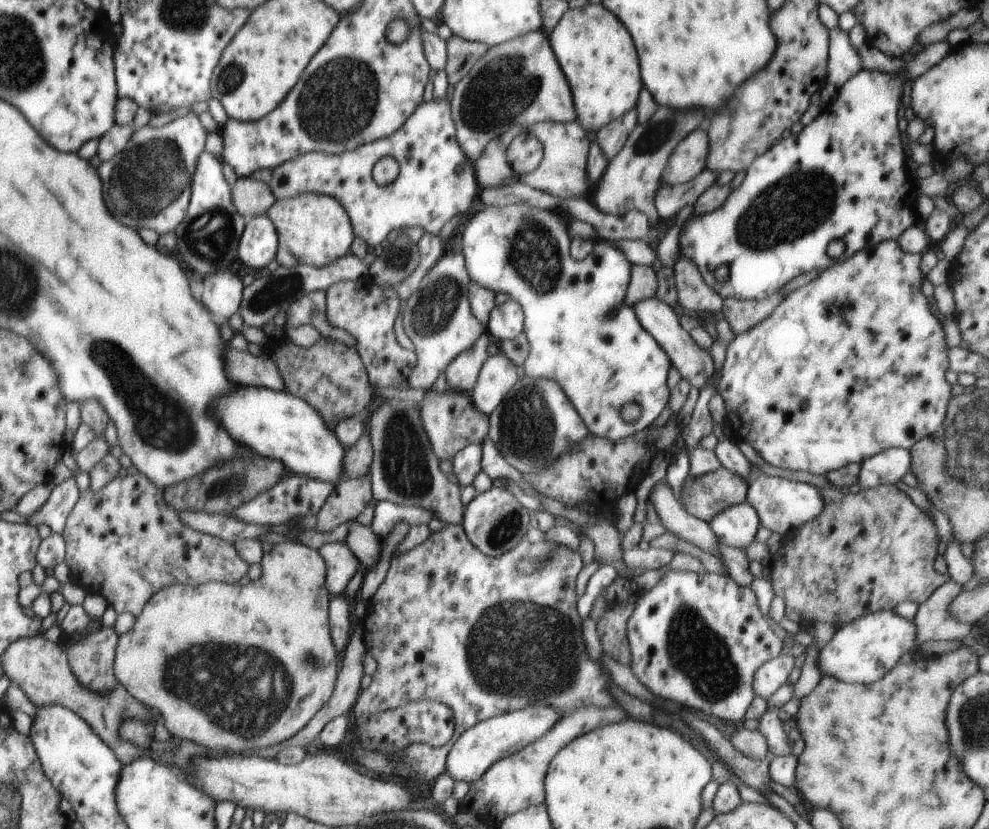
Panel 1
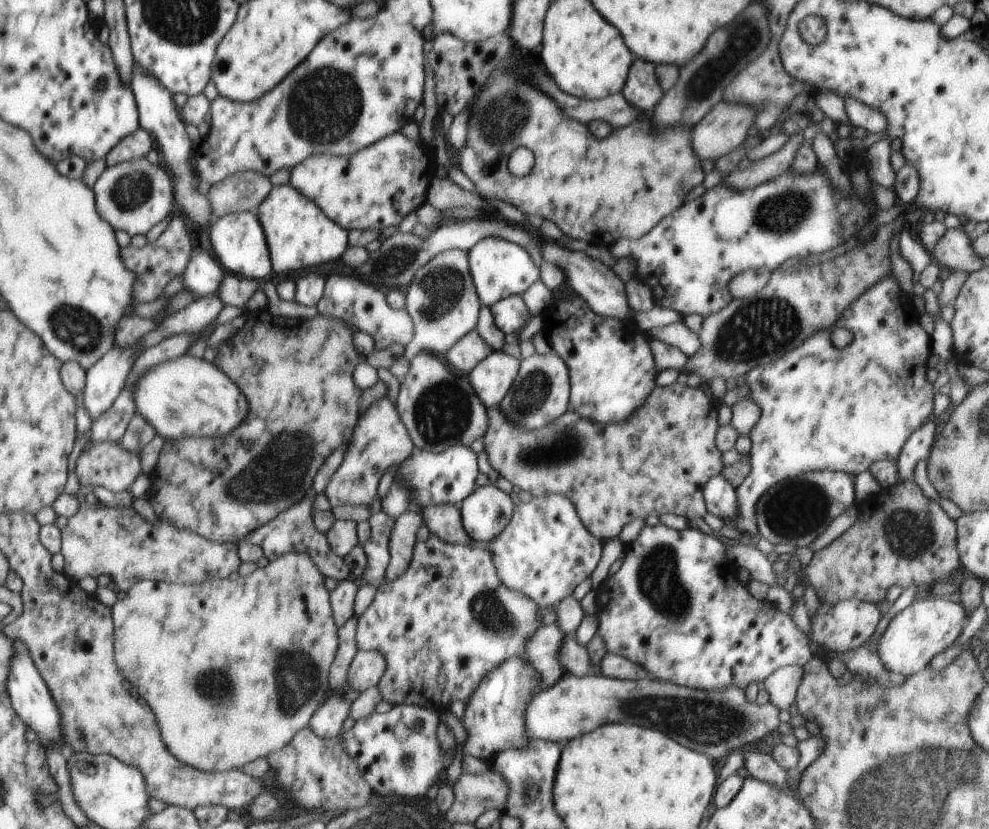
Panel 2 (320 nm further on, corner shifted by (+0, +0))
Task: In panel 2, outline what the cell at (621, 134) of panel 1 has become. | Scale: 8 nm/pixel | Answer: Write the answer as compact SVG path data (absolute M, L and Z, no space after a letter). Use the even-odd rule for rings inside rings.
M634 60L622 94L631 105L641 110L641 114L647 116L652 112L664 94L663 88L656 80L654 64L644 60Z

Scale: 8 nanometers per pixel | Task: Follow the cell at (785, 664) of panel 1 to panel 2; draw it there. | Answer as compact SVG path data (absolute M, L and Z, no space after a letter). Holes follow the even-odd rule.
M788 665L777 668L765 680L770 701L779 710L788 710L794 704L803 674L803 667L800 665Z

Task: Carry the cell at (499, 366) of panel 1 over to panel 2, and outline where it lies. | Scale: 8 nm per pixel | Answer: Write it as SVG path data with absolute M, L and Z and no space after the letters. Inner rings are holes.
M492 351L469 372L469 381L487 409L499 406L518 376L519 364L503 351Z

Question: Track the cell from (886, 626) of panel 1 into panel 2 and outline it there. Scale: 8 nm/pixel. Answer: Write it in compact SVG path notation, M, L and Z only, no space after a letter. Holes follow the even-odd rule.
M927 597L899 612L888 624L878 646L881 661L889 672L912 676L929 666L930 660L953 646L967 624L967 612L960 600L950 597Z

